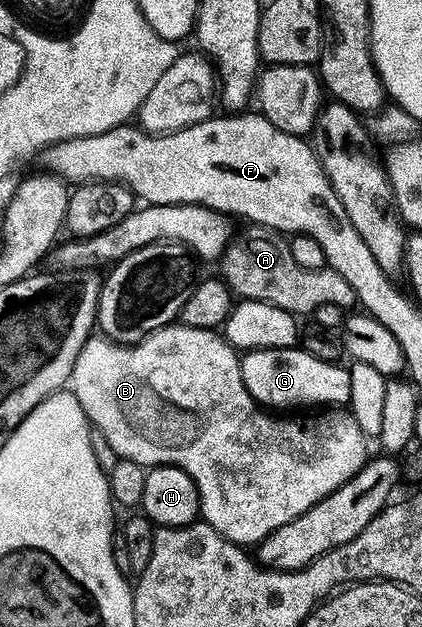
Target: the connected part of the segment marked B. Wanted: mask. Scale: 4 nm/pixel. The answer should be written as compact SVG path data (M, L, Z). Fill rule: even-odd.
M173 322L157 332L151 332L145 340L136 344L116 344L103 334L93 334L82 346L78 358L74 362L70 391L78 398L82 410L88 416L89 425L113 448L121 460L133 460L143 466L172 464L176 468L186 470L190 478L194 478L196 489L200 495L200 514L205 524L211 524L212 529L221 532L225 538L241 546L255 546L265 540L270 533L278 530L278 526L286 526L294 518L298 518L310 506L314 506L322 498L326 498L338 486L345 484L354 474L358 474L369 459L369 441L366 439L360 424L348 410L316 410L311 414L273 414L256 403L242 382L240 356L219 331L211 328L191 328L179 322Z

